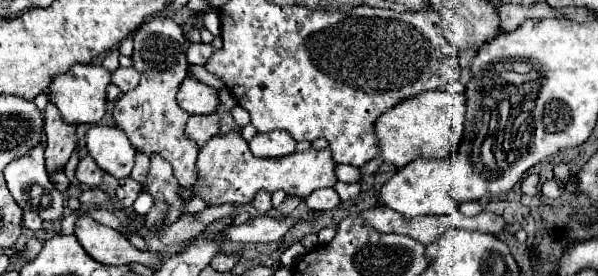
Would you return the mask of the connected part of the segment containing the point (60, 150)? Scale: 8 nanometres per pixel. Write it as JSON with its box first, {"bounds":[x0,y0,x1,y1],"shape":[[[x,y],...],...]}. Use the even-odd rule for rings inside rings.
{"bounds":[44,104,76,176],"shape":[[[48,104],[44,112],[44,134],[46,134],[46,172],[52,176],[54,172],[62,170],[76,148],[76,126],[62,122],[58,108]]]}

